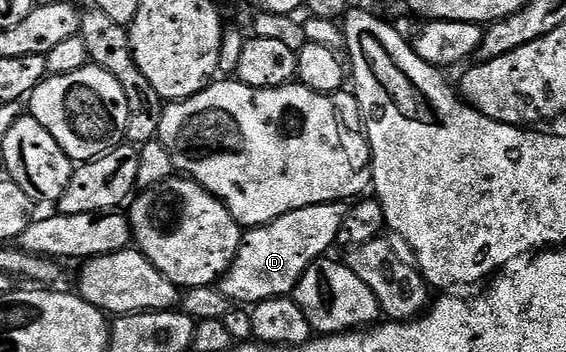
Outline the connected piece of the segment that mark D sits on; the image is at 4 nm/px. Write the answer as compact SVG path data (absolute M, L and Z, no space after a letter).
M334 203L331 205L312 205L291 211L279 219L275 219L269 225L259 225L250 228L242 236L241 246L231 263L231 267L222 275L219 288L222 295L231 303L241 307L252 307L258 301L271 297L288 297L294 287L299 283L303 271L311 263L321 260L330 252L329 248L336 243L337 237L342 236L347 209L344 204Z

